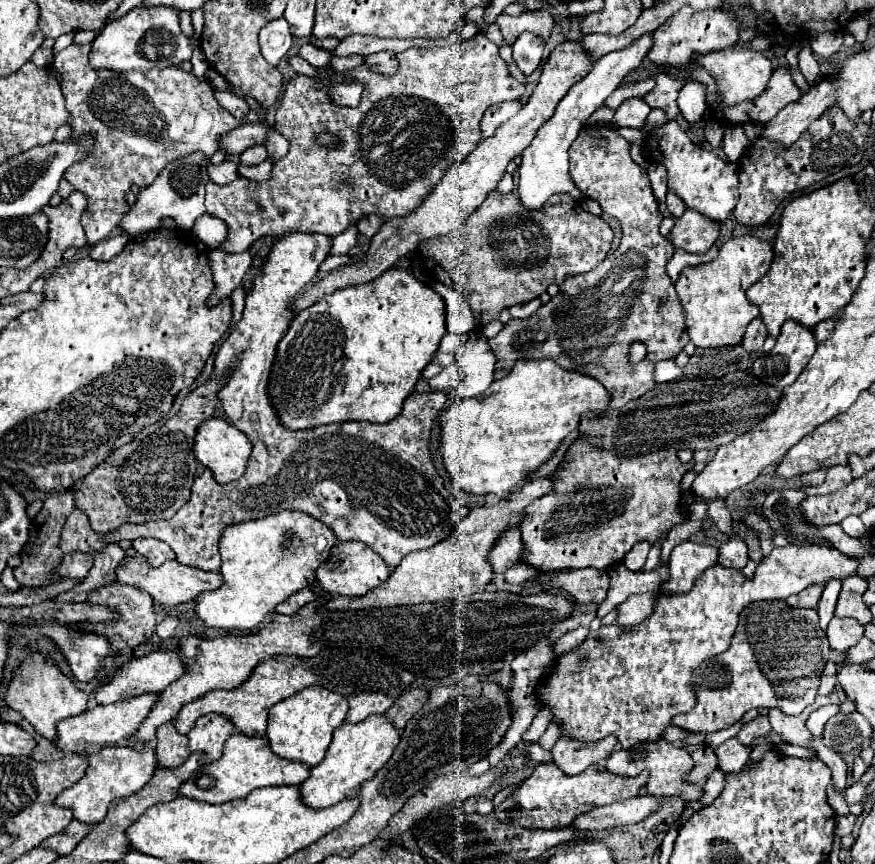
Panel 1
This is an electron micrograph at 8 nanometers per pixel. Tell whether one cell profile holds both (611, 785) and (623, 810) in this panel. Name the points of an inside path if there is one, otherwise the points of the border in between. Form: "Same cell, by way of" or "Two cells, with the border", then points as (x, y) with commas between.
Two cells, with the border (593, 806), (602, 806), (610, 803), (615, 803), (618, 801), (625, 801), (626, 799), (638, 796), (643, 792)

